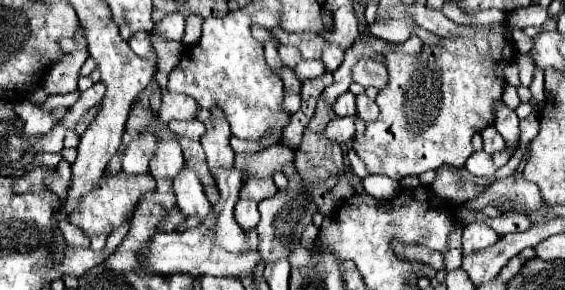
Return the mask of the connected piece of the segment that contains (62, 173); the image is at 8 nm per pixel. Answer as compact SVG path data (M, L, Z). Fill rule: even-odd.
M62 160L58 164L58 168L53 169L50 176L45 180L46 188L64 200L67 196L68 186L71 184L71 176L71 164Z

